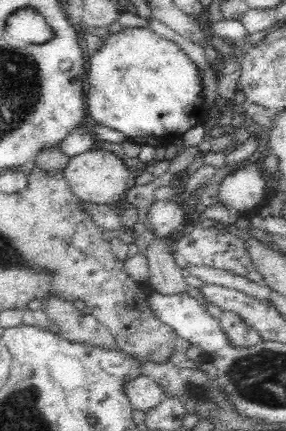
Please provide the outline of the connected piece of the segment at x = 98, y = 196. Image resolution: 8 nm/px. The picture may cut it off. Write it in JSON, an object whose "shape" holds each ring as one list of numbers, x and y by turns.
{"shape":[[92,148,73,156,63,170,64,178,70,185,71,191,83,202,92,204,112,204,125,197,132,186,133,175,122,158,111,151]]}

